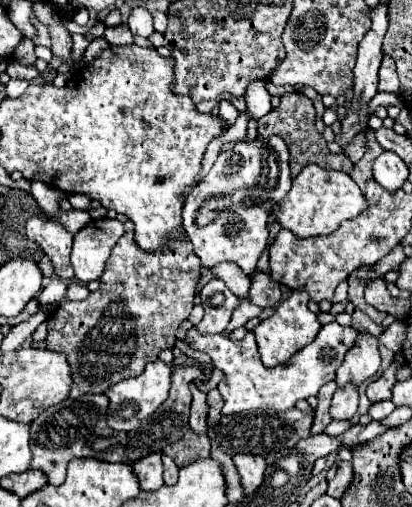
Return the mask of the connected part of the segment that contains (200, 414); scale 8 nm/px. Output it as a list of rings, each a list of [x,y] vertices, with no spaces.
[[[192,389],[190,427],[192,427],[196,433],[206,433],[206,417],[208,417],[208,409],[206,409],[206,393],[202,393],[200,389]]]

